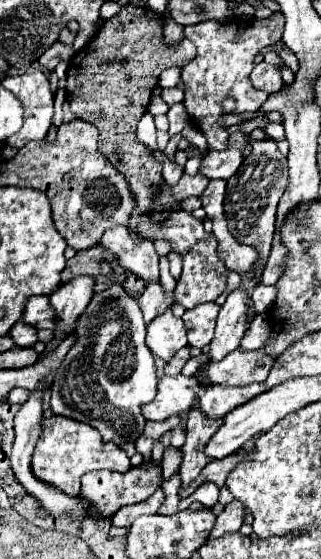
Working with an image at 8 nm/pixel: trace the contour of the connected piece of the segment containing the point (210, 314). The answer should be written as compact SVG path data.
M200 303L192 309L186 309L186 313L182 315L182 321L186 325L188 343L192 347L204 347L212 341L218 309L220 307L216 303Z

